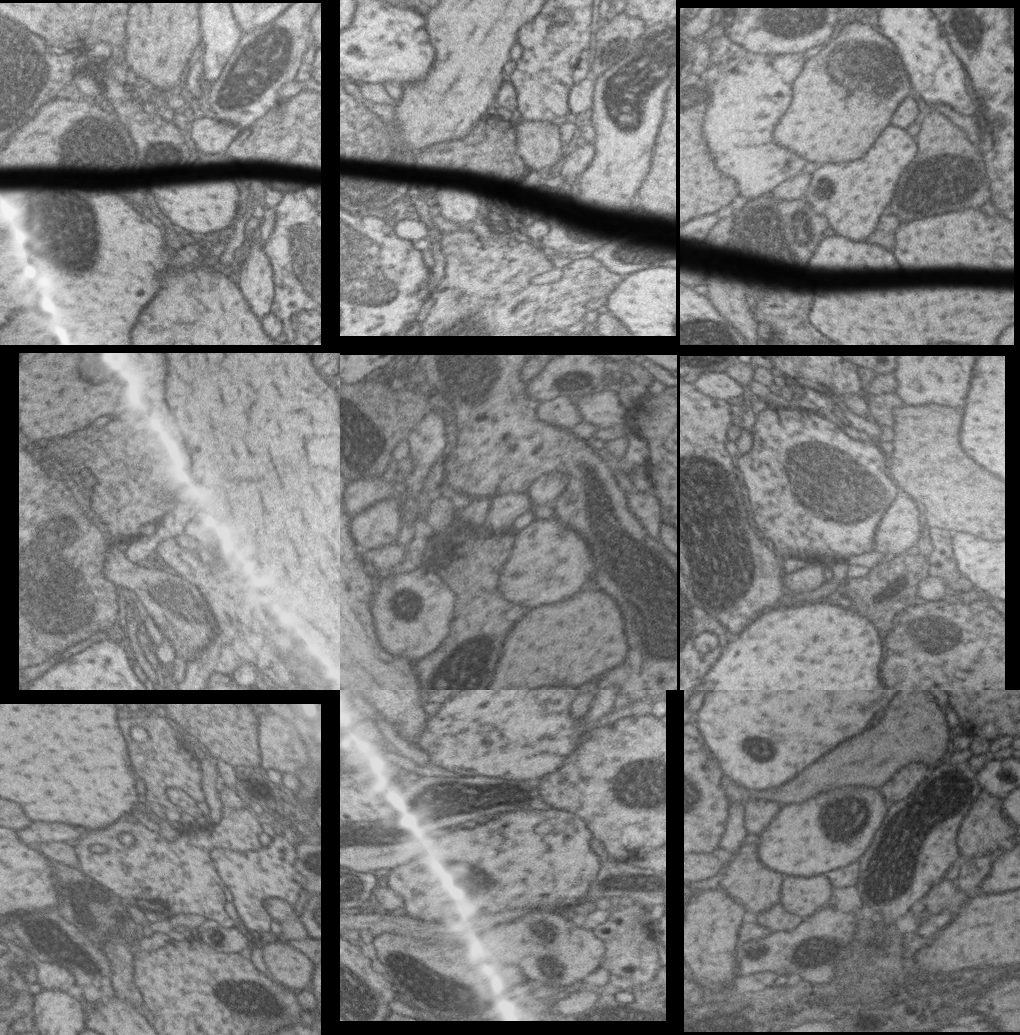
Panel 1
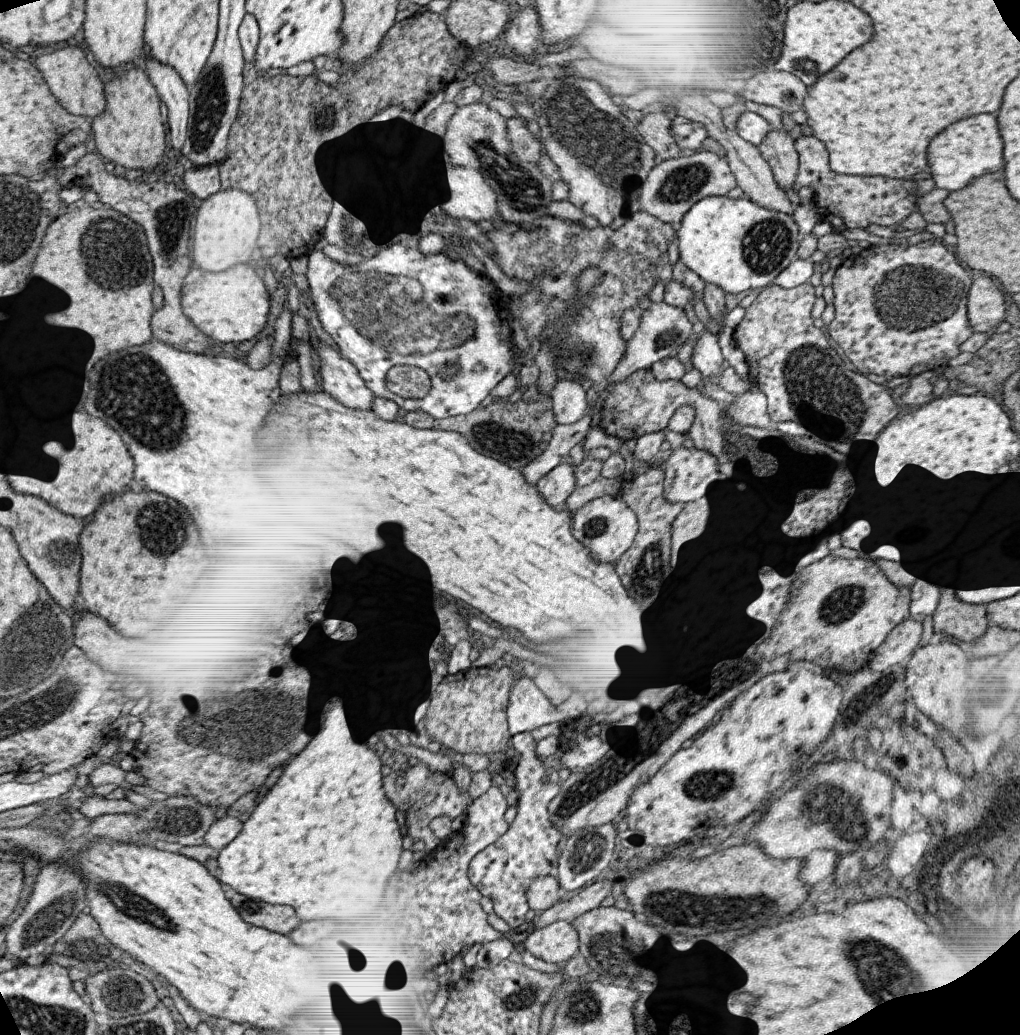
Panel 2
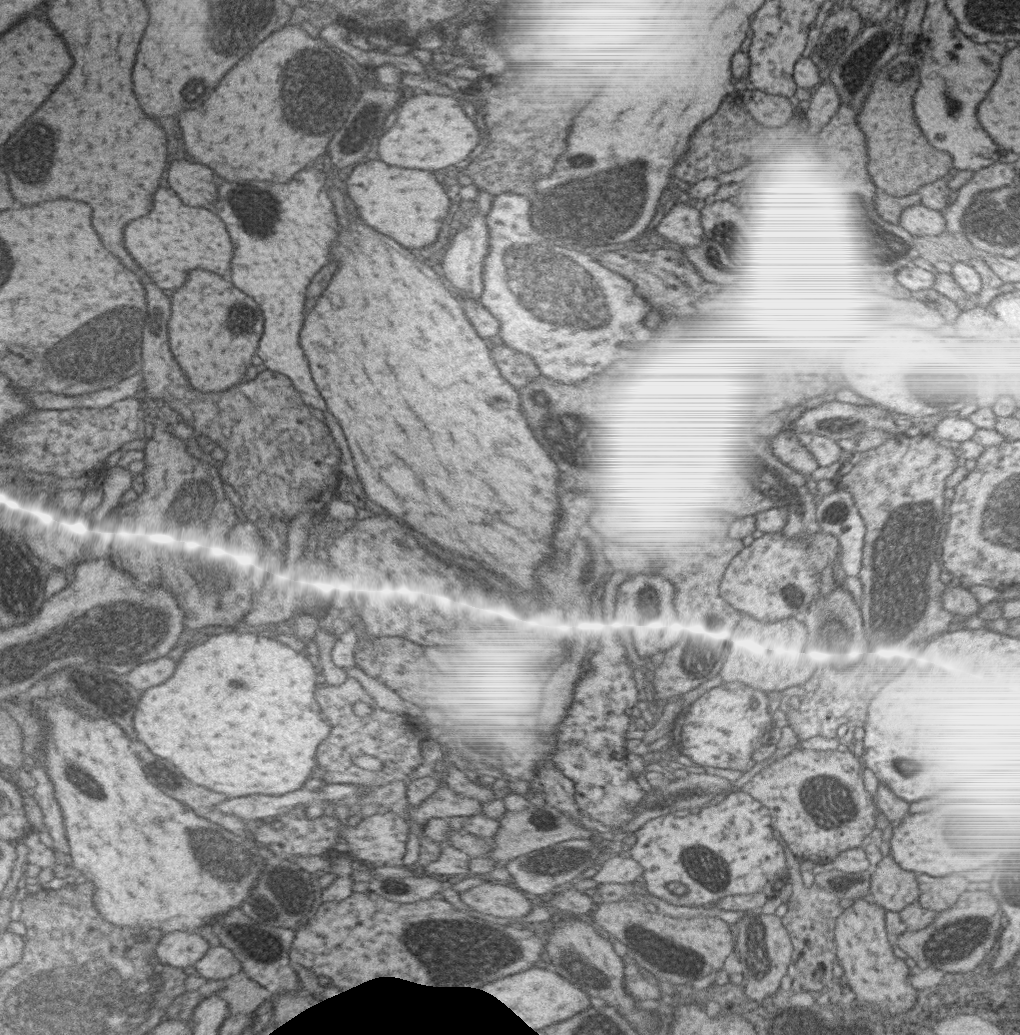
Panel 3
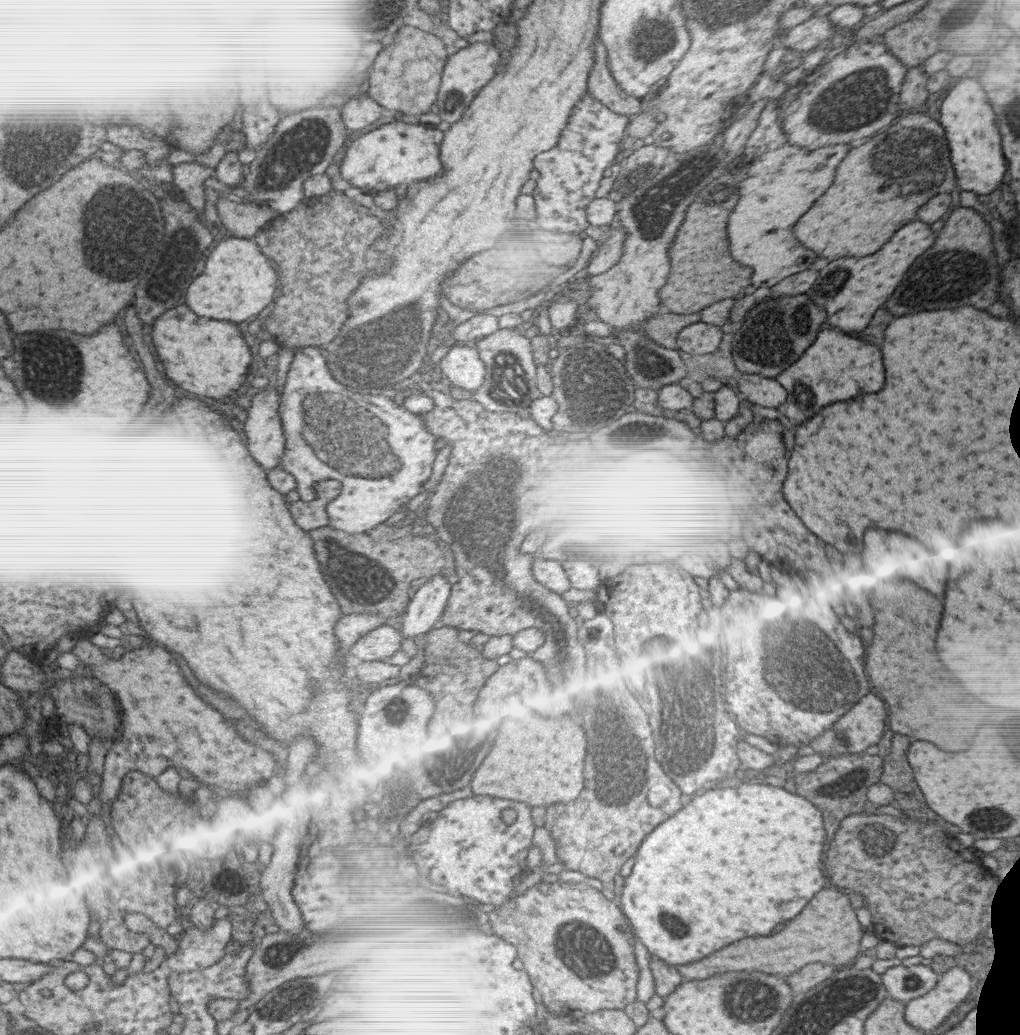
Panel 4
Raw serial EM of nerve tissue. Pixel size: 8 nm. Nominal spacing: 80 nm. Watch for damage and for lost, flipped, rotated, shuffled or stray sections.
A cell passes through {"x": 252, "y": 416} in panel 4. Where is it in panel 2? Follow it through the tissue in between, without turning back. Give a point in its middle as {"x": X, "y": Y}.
{"x": 343, "y": 384}

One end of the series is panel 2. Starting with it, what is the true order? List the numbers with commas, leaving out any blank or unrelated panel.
2, 1, 4, 3

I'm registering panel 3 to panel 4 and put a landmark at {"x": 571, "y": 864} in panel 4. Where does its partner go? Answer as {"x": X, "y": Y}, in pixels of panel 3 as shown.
{"x": 811, "y": 730}

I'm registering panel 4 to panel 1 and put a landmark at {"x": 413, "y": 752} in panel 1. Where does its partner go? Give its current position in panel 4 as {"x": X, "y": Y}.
{"x": 406, "y": 858}

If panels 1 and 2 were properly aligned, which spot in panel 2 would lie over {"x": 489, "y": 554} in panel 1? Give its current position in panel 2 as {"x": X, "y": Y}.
{"x": 647, "y": 476}

